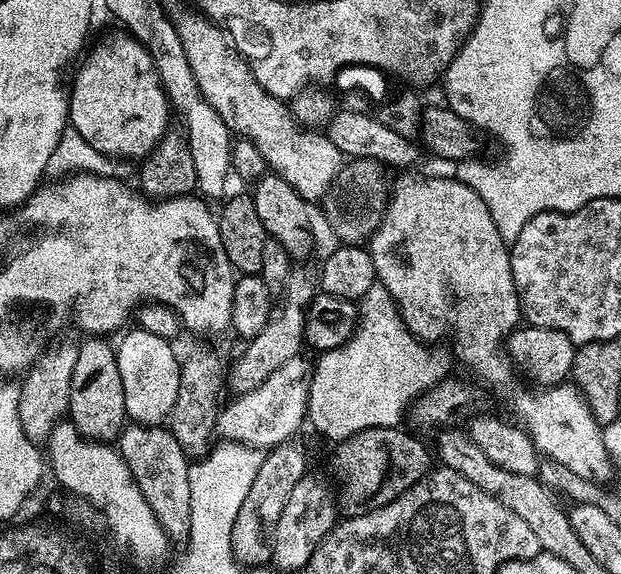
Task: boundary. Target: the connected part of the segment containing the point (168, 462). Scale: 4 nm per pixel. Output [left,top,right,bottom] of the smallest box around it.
[118,423,190,539]

